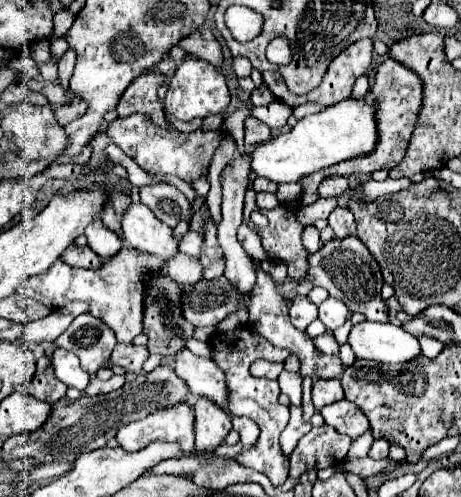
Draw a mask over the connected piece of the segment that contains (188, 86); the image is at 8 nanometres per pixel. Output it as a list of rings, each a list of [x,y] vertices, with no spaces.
[[[187,56],[187,60],[183,60],[179,64],[179,68],[175,70],[163,104],[165,104],[165,112],[167,114],[175,116],[177,120],[189,122],[193,118],[205,118],[209,114],[227,112],[229,100],[231,100],[231,96],[229,96],[229,88],[227,88],[225,76],[215,66],[211,66],[209,62]]]

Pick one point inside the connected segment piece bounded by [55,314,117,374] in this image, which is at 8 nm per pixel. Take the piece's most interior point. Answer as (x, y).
(90, 339)

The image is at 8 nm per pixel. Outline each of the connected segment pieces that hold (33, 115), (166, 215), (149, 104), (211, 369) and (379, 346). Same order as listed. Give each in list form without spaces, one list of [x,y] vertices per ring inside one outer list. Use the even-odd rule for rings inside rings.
[[[29,102],[17,104],[5,118],[1,120],[3,130],[13,132],[13,144],[15,152],[27,160],[39,160],[39,158],[65,158],[65,148],[69,146],[69,138],[65,134],[65,128],[59,126],[55,120],[55,112],[51,106],[35,106]]]
[[[169,184],[143,186],[139,194],[141,194],[141,202],[149,206],[153,214],[171,228],[175,228],[181,220],[191,222],[193,218],[191,202],[175,186]]]
[[[147,72],[139,80],[135,80],[131,84],[131,88],[127,88],[127,92],[123,92],[123,100],[119,102],[119,108],[117,108],[119,118],[127,118],[131,114],[145,114],[157,126],[163,126],[167,130],[175,130],[165,120],[163,104],[157,96],[163,82],[165,82],[165,74],[159,74],[159,72]]]
[[[185,348],[177,354],[175,372],[187,382],[193,396],[207,398],[219,408],[229,410],[229,390],[225,374],[217,368],[217,364],[211,358],[195,356]]]
[[[365,320],[365,322],[351,328],[349,344],[351,344],[357,358],[375,360],[379,364],[403,364],[403,362],[411,362],[417,356],[421,356],[419,340],[415,336],[411,336],[409,332],[405,332],[403,328],[393,326],[393,324],[381,324],[381,322]]]

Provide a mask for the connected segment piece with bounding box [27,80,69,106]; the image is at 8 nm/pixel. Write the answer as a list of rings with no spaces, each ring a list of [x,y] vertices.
[[[31,80],[27,86],[29,86],[31,90],[35,90],[35,92],[45,94],[53,106],[67,104],[67,100],[69,100],[69,98],[65,96],[65,90],[61,88],[61,84],[51,84],[51,82],[45,82],[45,80]]]

